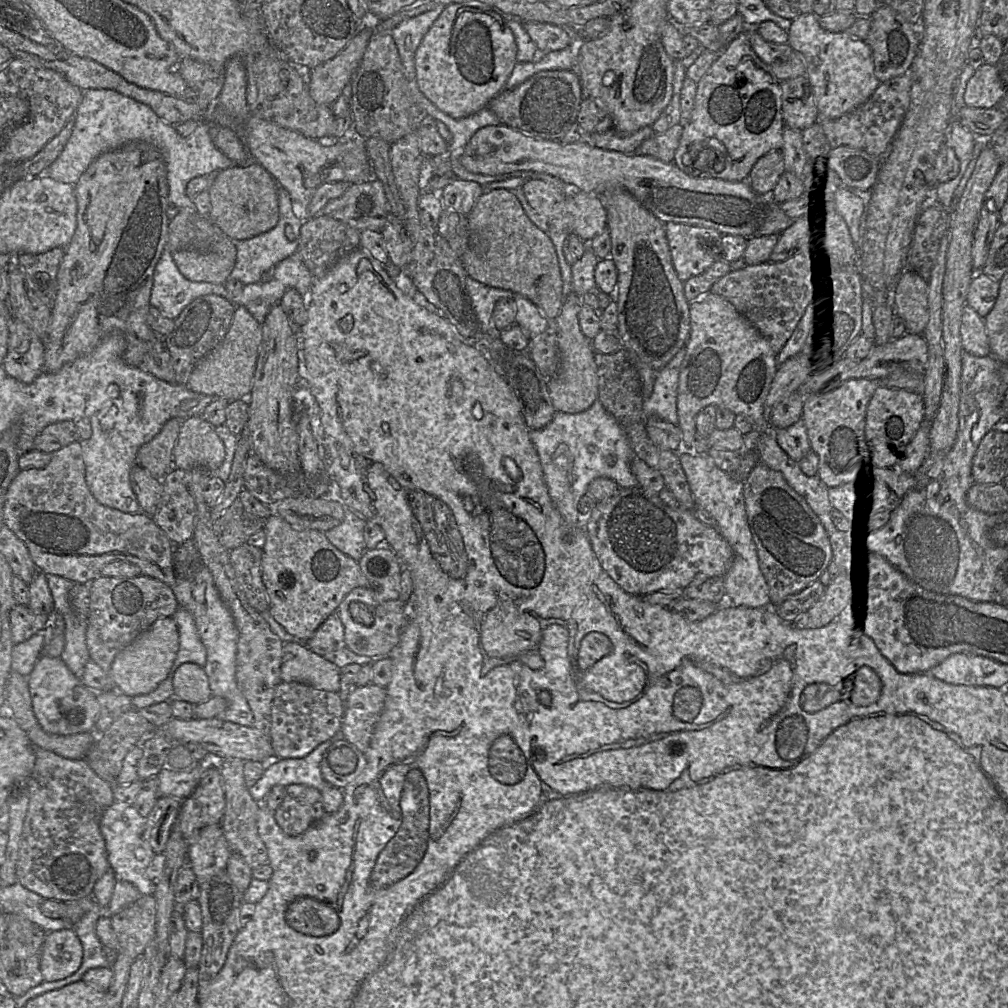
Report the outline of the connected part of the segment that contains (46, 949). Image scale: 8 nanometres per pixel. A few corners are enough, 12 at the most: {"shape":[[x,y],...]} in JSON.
{"shape":[[71,929],[46,932],[40,951],[44,981],[75,973],[82,943]]}

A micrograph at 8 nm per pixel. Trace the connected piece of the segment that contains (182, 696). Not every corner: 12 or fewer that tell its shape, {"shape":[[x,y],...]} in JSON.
{"shape":[[183,663],[174,673],[174,698],[192,705],[212,692],[203,667]]}

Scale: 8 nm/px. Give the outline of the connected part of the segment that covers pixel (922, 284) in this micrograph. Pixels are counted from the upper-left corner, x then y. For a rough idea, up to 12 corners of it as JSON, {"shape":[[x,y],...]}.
{"shape":[[905,271],[893,311],[905,333],[923,335],[928,322],[928,284]]}

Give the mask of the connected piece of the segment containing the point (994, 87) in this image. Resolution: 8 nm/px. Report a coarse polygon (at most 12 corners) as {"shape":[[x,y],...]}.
{"shape":[[983,63],[966,84],[964,104],[993,108],[1006,89],[996,65]]}

